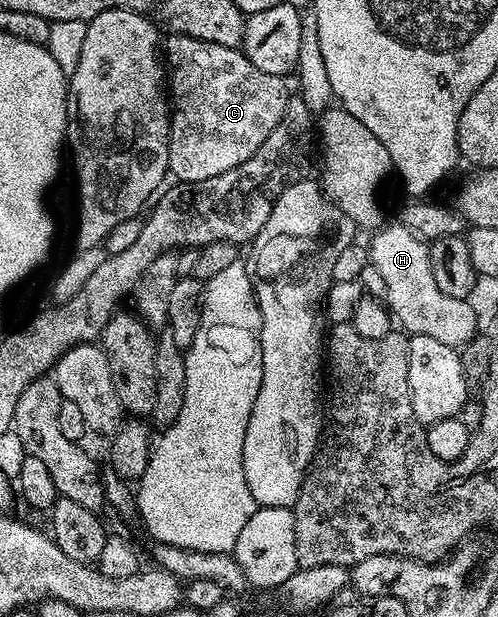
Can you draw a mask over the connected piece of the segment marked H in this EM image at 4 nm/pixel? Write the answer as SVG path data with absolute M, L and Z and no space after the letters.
M398 221L379 227L370 237L369 263L381 273L381 291L387 294L385 306L394 322L408 336L433 337L433 341L441 341L441 345L456 349L462 349L470 339L475 338L480 327L474 309L467 299L449 297L449 293L441 293L441 289L437 289L433 281L431 253L424 240L405 230Z

